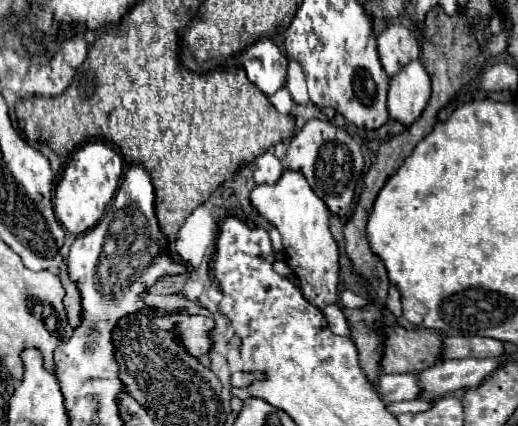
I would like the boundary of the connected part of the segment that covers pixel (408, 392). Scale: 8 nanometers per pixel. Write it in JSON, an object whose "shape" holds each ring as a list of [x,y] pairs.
{"shape":[[[381,374],[379,384],[373,386],[385,402],[415,400],[421,396],[417,374]]]}

